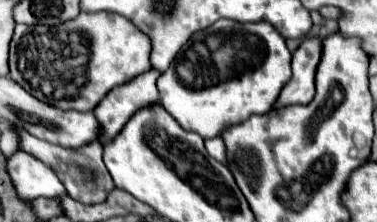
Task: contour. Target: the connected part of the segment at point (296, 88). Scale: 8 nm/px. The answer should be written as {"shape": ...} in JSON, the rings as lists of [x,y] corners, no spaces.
{"shape":[[[304,39],[292,53],[292,79],[282,87],[272,109],[284,109],[286,105],[306,105],[314,99],[314,73],[320,63],[322,41]]]}

